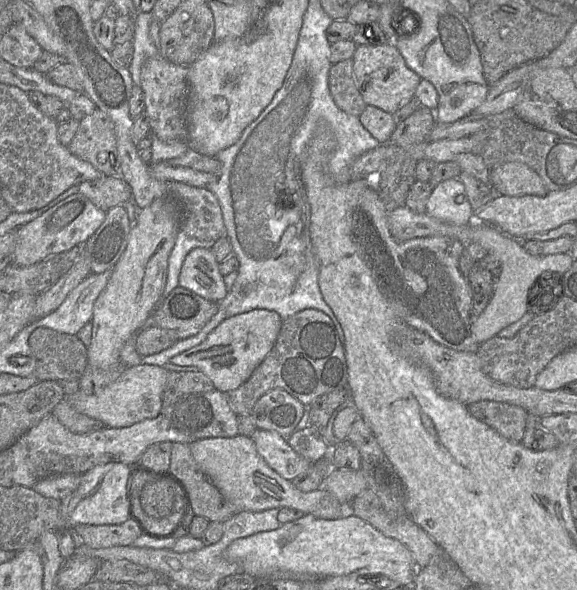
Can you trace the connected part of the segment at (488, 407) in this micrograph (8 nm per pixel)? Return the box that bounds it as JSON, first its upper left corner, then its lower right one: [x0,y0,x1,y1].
[467,400,528,443]

